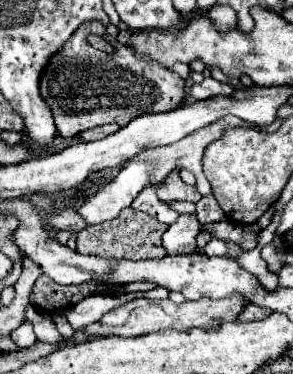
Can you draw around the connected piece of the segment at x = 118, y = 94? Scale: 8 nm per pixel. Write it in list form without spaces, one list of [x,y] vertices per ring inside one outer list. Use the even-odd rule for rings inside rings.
[[[100,21],[82,23],[42,73],[40,91],[54,113],[56,129],[62,137],[78,135],[88,129],[88,123],[118,123],[124,127],[144,113],[166,113],[180,107],[186,95],[182,77],[160,63],[136,59],[130,47],[120,45],[116,39],[110,41],[116,53],[98,51],[86,41],[90,33],[104,35],[104,25]]]

